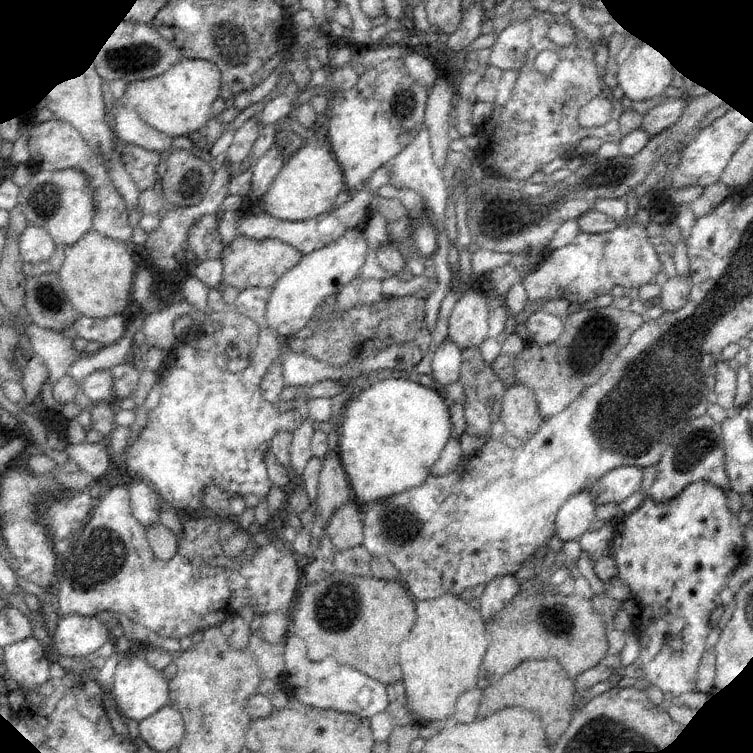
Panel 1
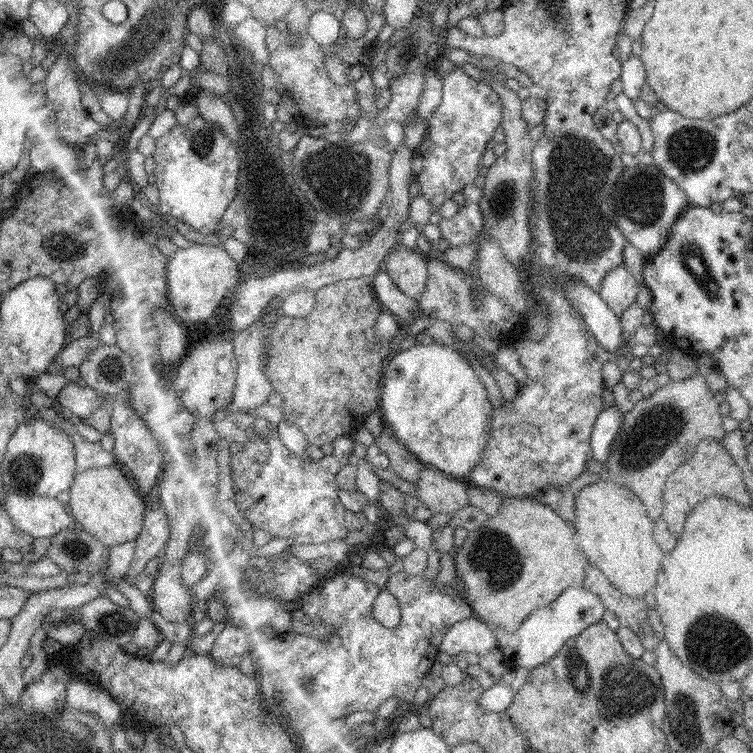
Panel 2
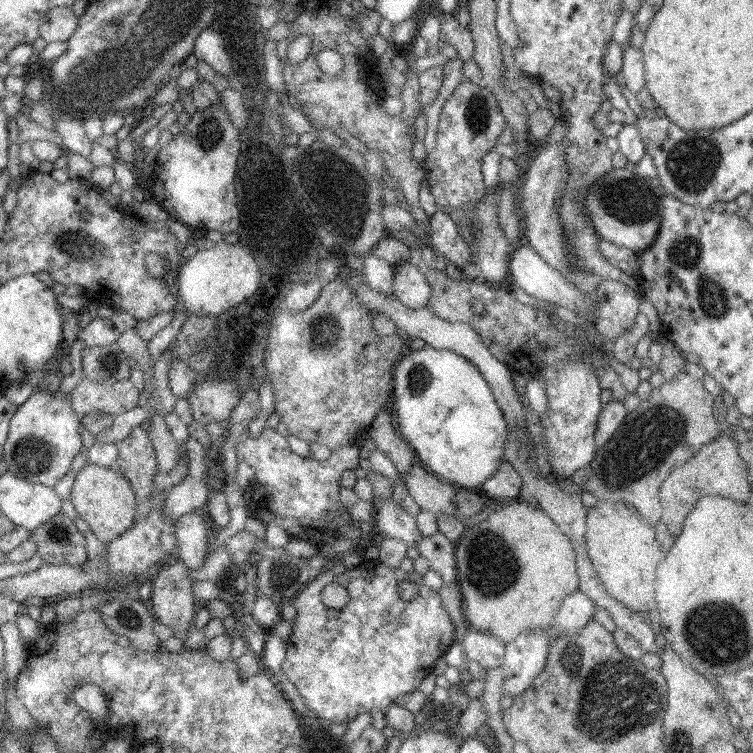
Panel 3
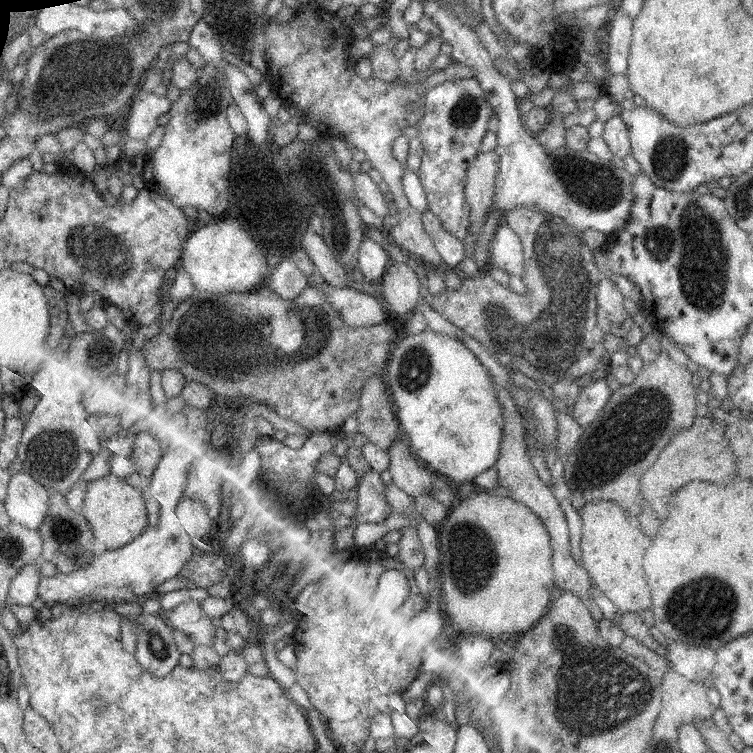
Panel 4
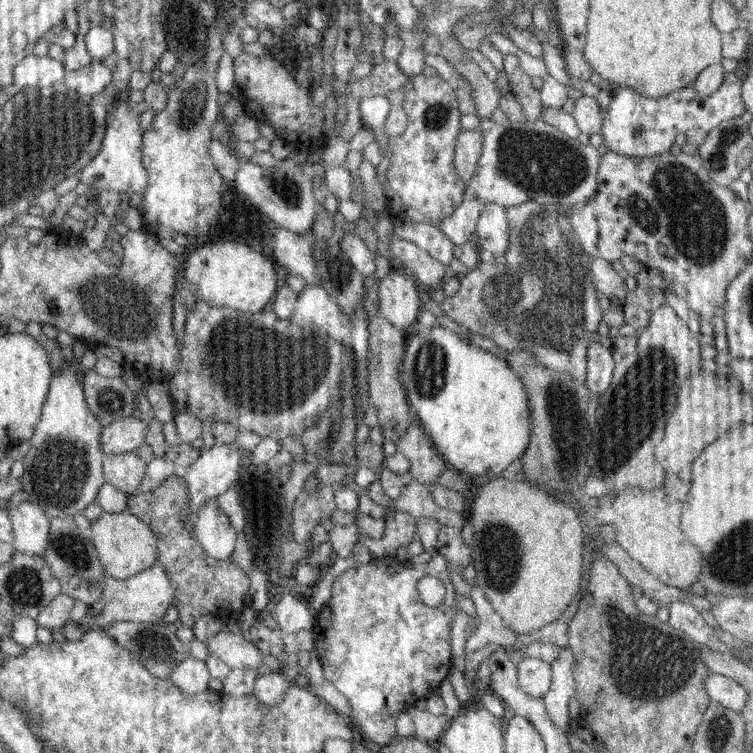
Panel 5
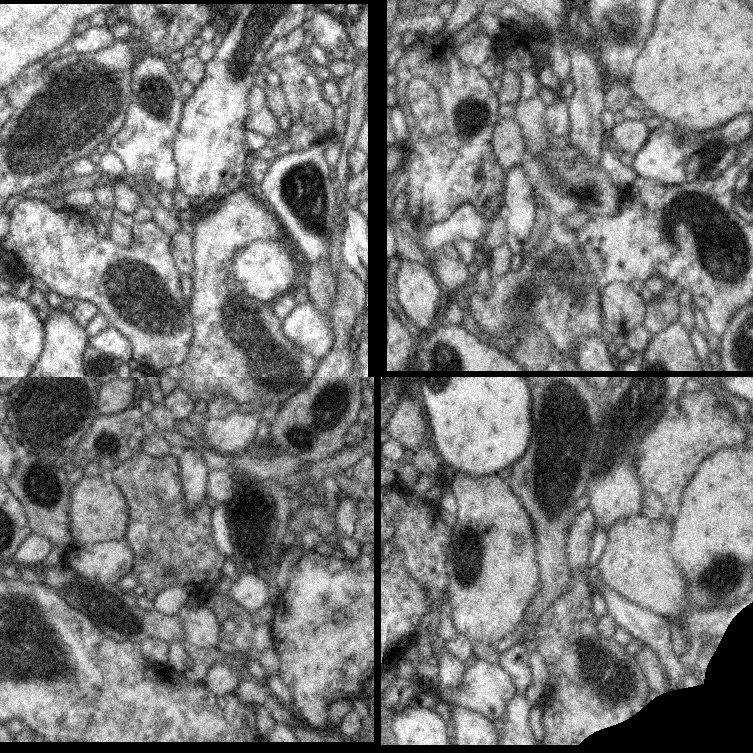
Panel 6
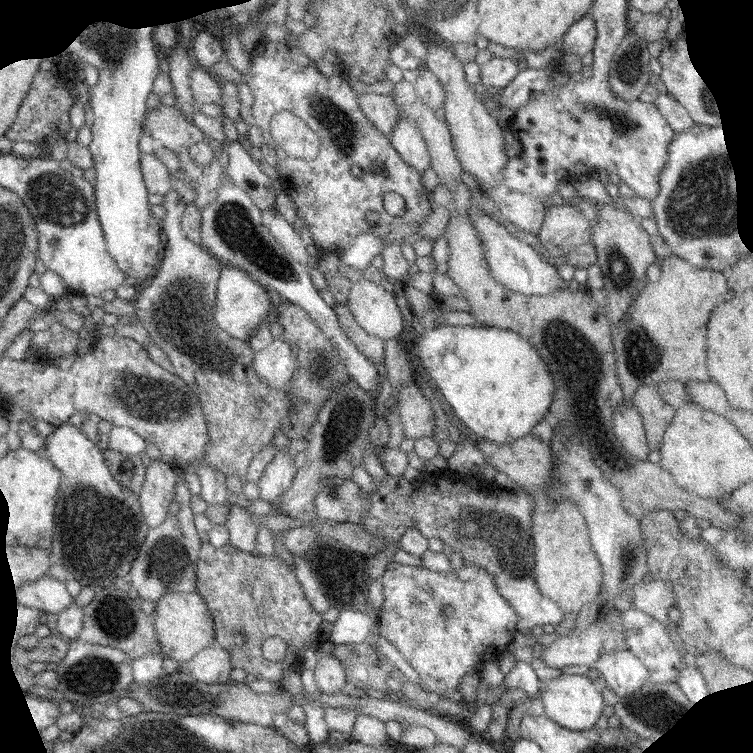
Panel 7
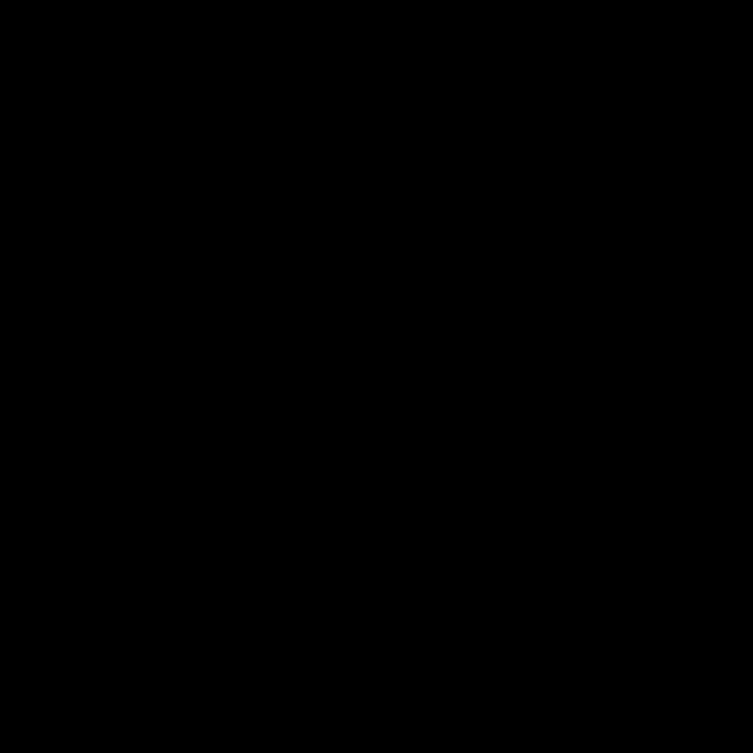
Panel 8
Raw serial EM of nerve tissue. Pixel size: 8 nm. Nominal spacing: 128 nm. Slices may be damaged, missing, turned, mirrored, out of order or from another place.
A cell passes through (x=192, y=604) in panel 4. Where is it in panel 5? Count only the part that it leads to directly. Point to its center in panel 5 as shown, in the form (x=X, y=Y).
(x=232, y=650)

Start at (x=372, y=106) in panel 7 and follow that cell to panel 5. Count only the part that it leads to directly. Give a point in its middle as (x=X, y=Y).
(x=468, y=147)

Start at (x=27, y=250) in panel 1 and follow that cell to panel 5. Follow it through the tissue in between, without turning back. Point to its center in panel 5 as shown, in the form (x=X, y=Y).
(x=30, y=524)

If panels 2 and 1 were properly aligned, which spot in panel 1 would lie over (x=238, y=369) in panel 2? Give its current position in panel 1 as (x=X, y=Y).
(x=279, y=283)

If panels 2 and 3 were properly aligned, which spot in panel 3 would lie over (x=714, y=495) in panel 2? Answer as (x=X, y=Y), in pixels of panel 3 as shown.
(x=717, y=502)

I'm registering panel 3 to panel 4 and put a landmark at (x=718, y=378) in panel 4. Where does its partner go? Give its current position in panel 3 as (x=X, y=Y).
(x=729, y=387)

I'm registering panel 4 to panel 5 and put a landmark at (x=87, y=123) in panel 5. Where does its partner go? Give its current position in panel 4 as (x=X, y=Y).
(x=115, y=75)

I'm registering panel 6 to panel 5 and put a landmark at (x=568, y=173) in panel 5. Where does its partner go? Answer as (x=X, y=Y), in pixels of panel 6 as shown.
(x=604, y=187)

